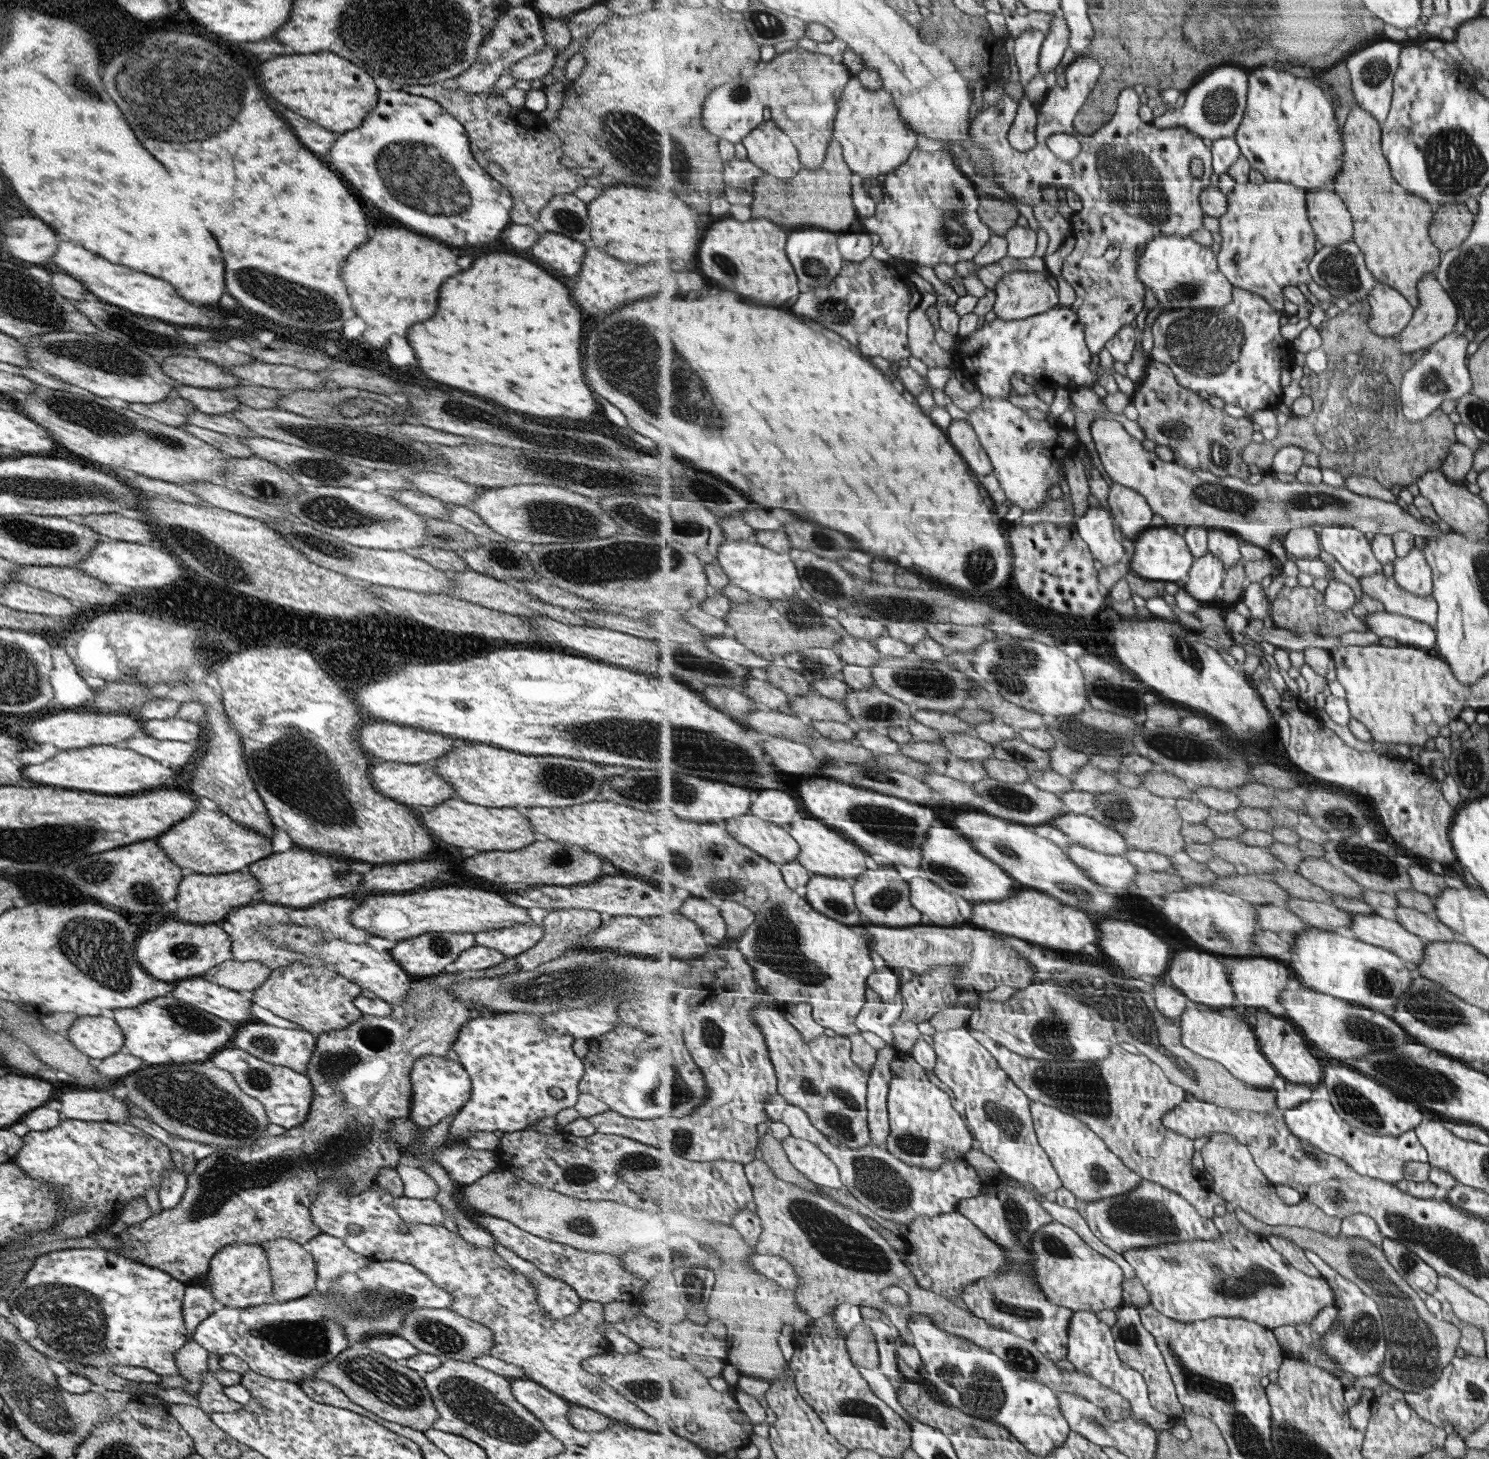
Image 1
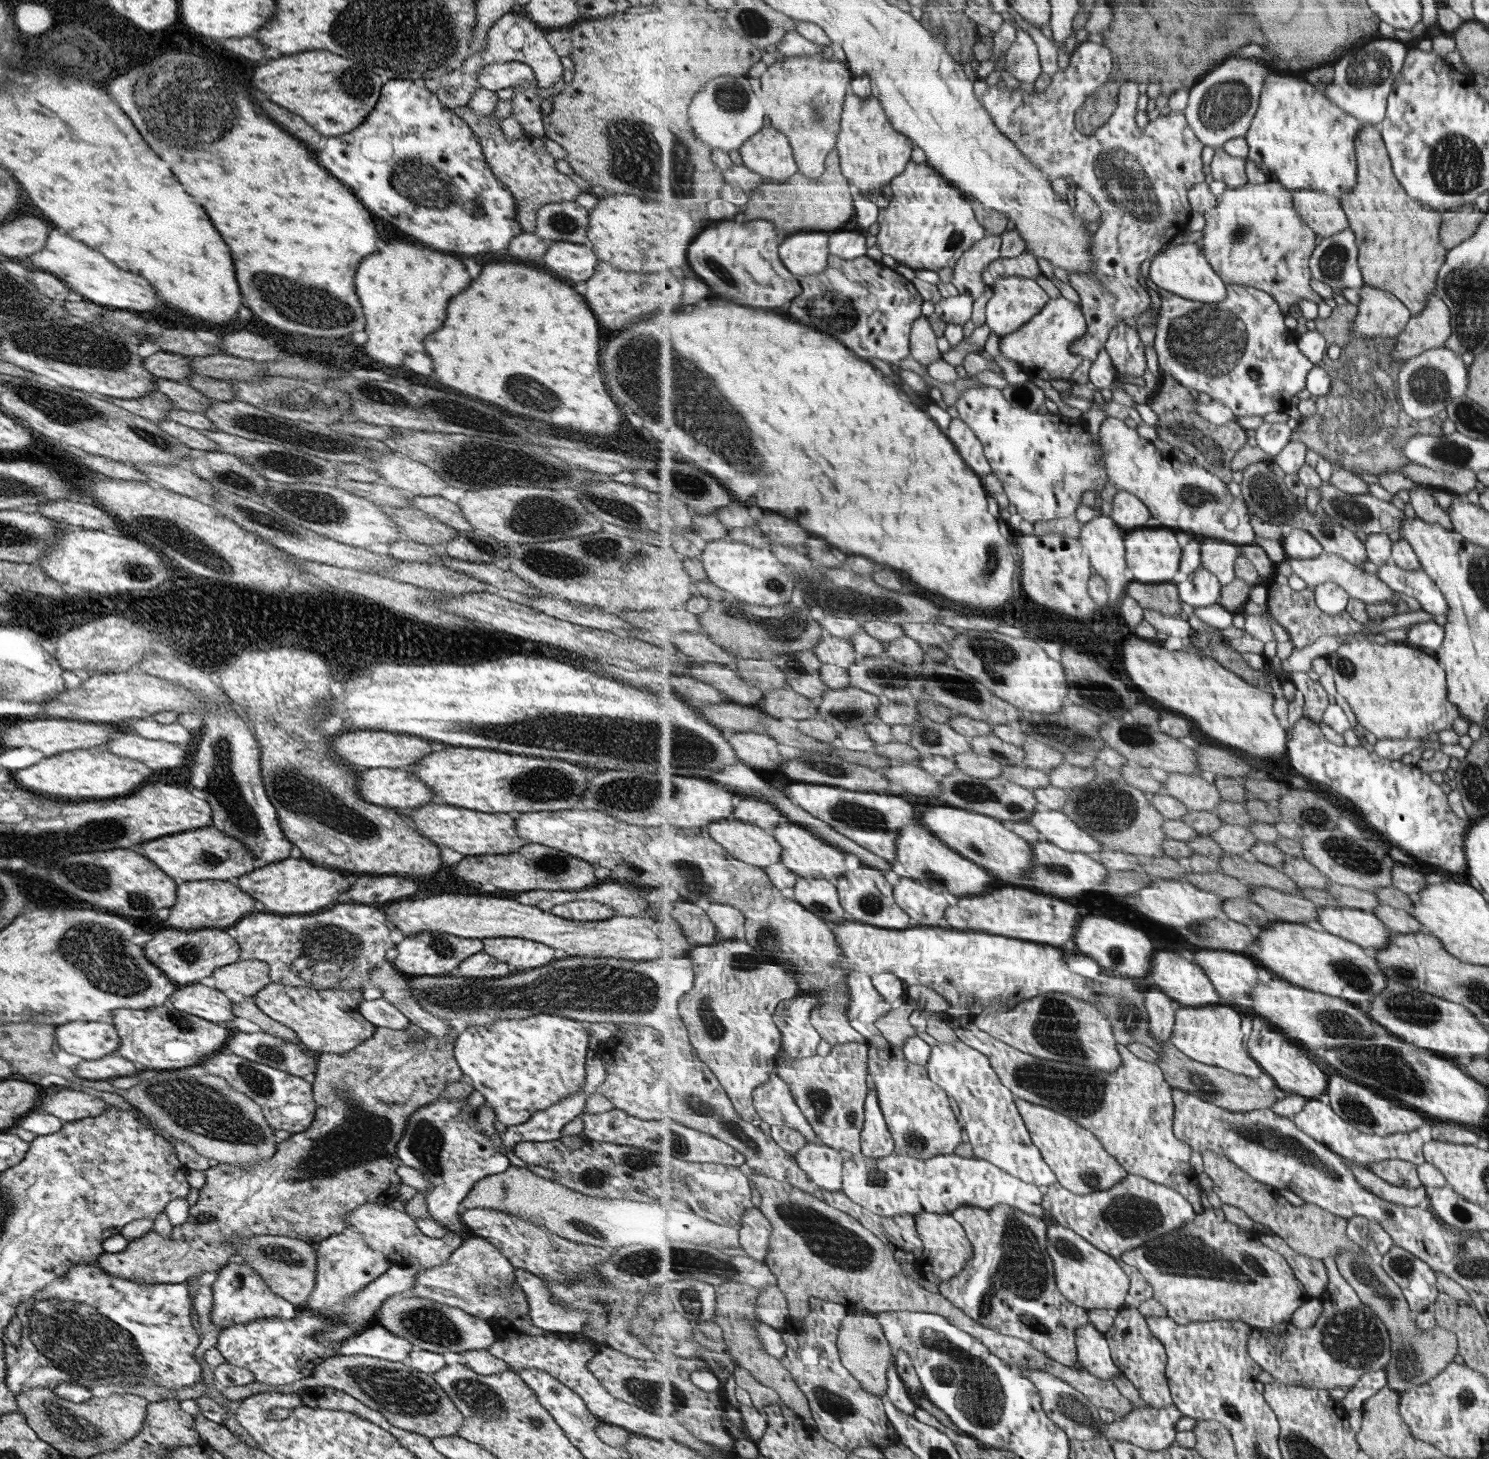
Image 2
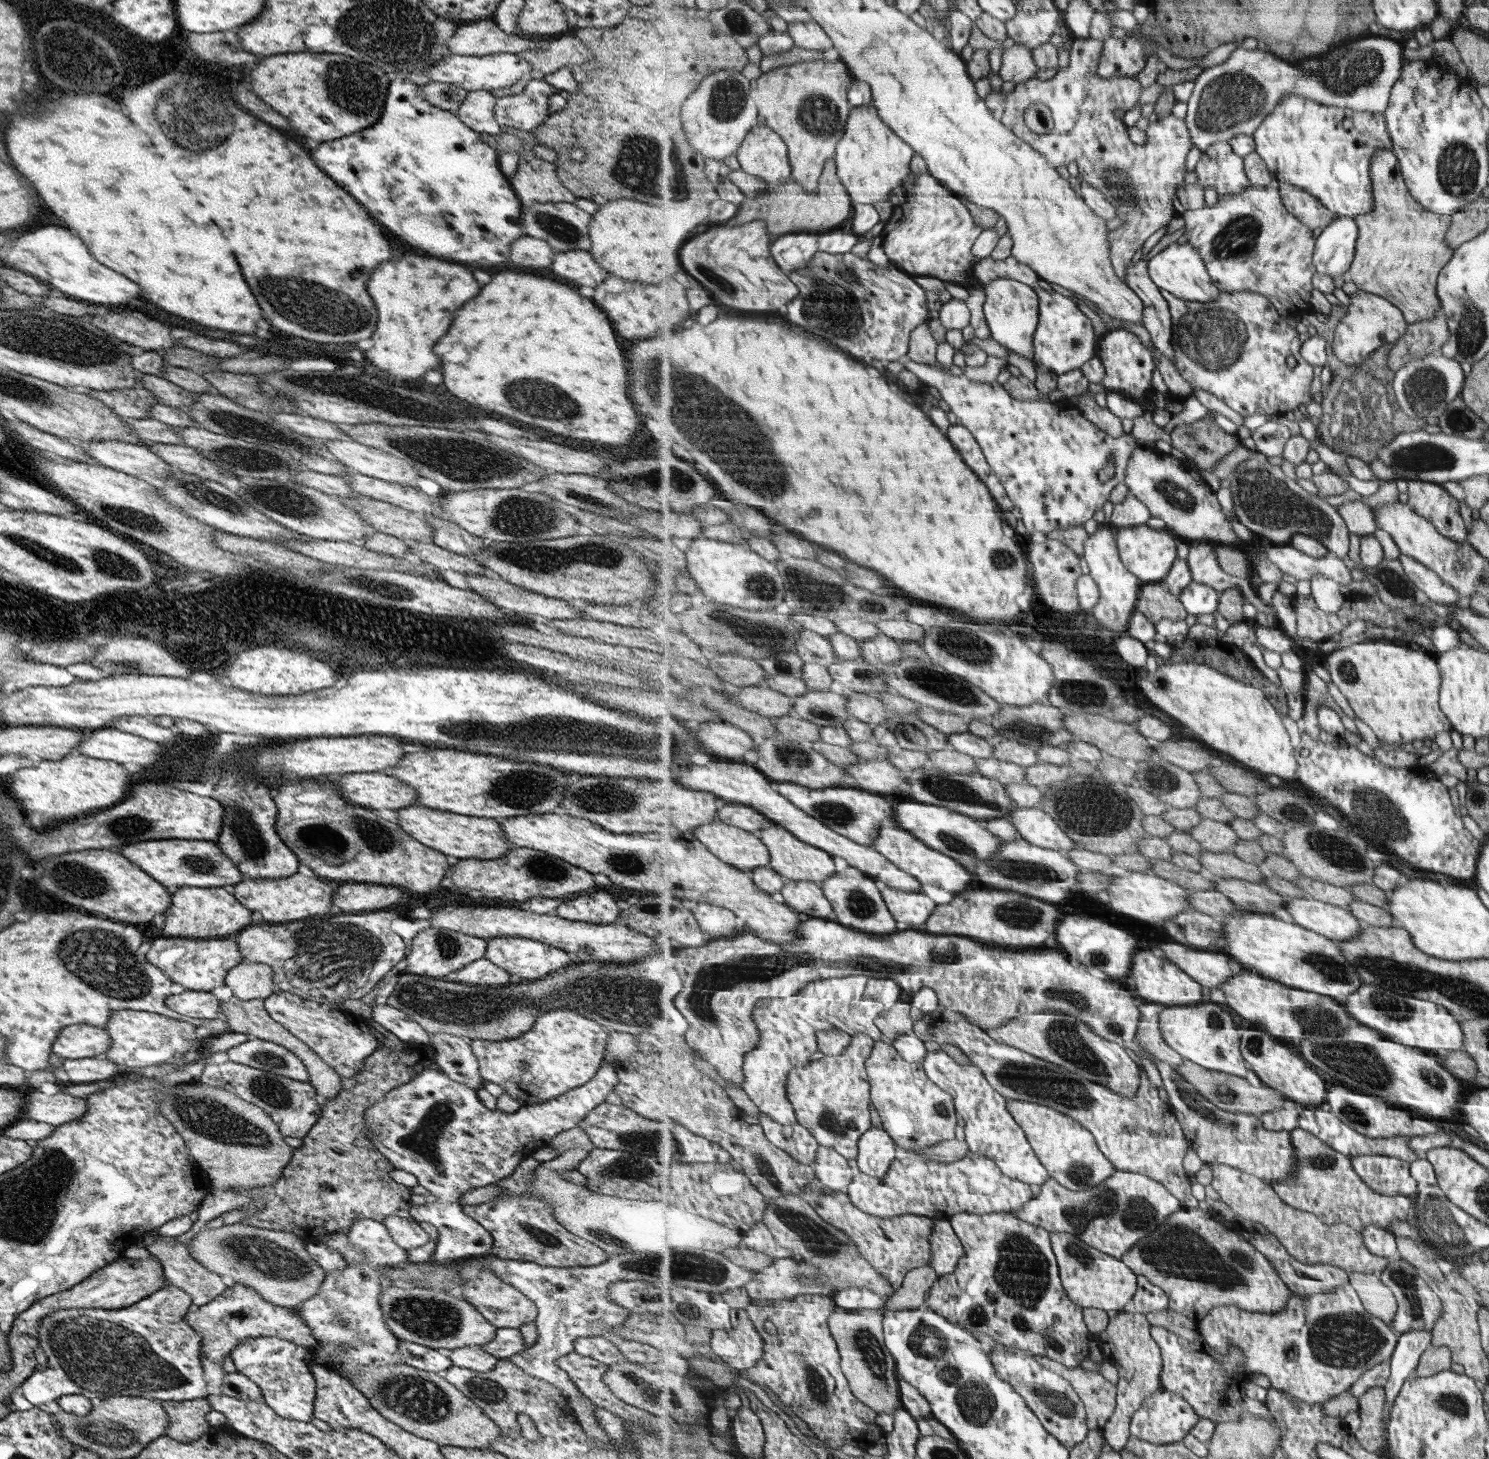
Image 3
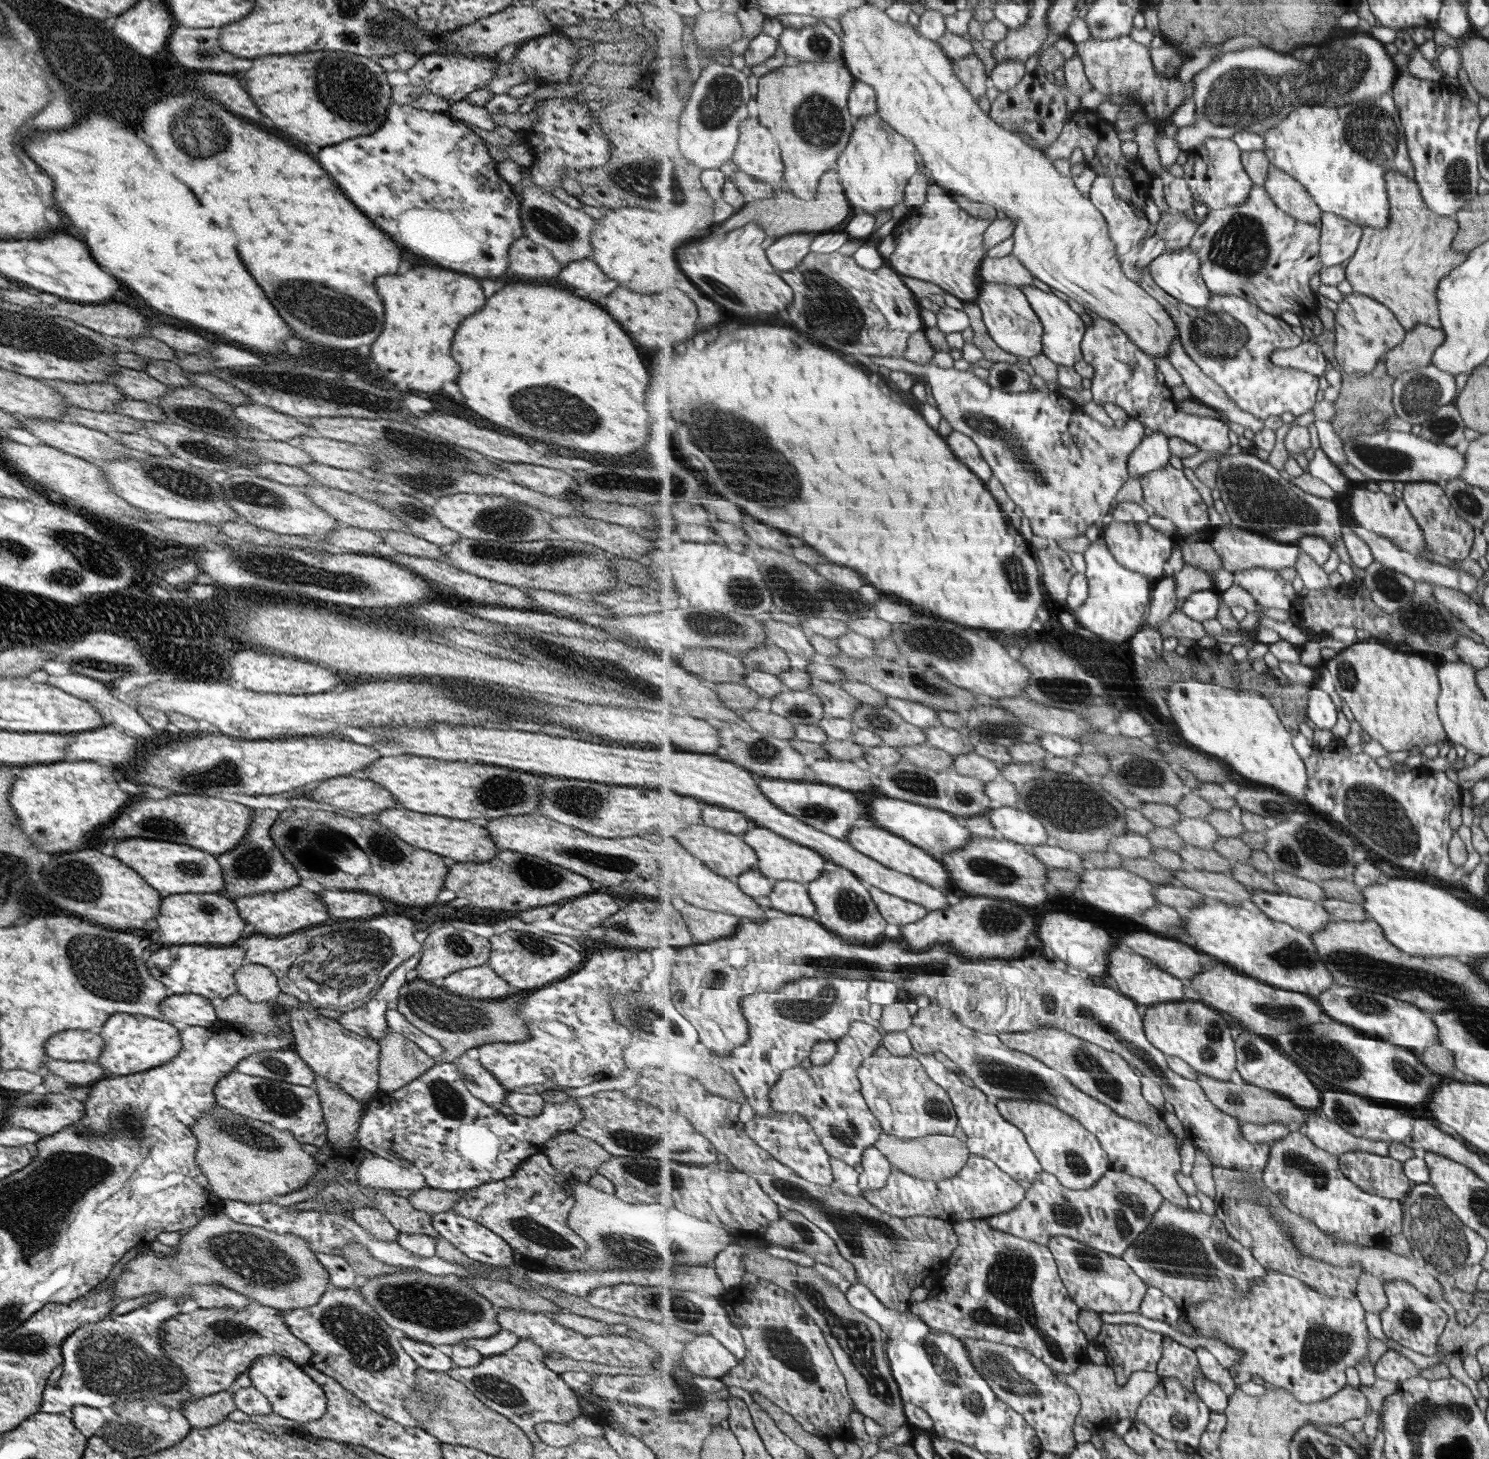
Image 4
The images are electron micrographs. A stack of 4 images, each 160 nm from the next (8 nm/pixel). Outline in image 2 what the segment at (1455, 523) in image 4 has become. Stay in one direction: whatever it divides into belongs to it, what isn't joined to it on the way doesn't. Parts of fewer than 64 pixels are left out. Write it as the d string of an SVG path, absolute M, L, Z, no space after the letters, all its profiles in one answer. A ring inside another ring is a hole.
M1420 485L1409 492L1409 502L1416 516L1429 524L1443 525L1449 531L1454 530L1450 507L1443 508L1431 494L1431 486Z

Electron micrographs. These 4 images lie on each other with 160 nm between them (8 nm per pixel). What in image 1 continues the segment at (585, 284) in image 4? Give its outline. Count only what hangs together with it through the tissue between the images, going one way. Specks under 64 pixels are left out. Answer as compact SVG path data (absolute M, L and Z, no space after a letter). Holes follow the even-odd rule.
M540 231L528 252L541 264L547 264L549 268L569 277L579 272L585 249L584 244L576 240L554 232Z

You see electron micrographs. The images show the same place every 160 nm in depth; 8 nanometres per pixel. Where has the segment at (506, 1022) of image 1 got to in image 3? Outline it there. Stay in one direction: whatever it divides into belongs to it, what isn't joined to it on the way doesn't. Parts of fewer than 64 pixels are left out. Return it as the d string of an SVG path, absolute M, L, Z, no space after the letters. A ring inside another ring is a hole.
M569 1008L545 1010L532 1028L507 1040L471 1039L478 1074L488 1086L497 1086L521 1107L541 1104L583 1086L603 1061L608 1030Z

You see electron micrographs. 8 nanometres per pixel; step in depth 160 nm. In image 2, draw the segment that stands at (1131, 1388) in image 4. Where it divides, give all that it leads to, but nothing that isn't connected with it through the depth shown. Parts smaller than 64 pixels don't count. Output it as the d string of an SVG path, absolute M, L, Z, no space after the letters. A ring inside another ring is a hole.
M750 1169L745 1170L760 1193L760 1210L773 1226L765 1261L778 1276L777 1285L786 1297L791 1317L807 1316L810 1313L810 1299L813 1297L841 1303L847 1308L847 1316L876 1318L875 1313L887 1310L937 1313L948 1318L961 1330L972 1333L988 1345L992 1353L1001 1356L1001 1360L1013 1368L1040 1370L1057 1376L1082 1392L1101 1410L1112 1410L1117 1417L1127 1416L1133 1410L1131 1400L1123 1397L1111 1380L1103 1380L1078 1366L1074 1368L1052 1360L1029 1341L1016 1336L1003 1336L1003 1332L981 1324L940 1292L929 1292L923 1288L901 1269L894 1250L853 1216L833 1208L833 1205L790 1182L755 1173Z

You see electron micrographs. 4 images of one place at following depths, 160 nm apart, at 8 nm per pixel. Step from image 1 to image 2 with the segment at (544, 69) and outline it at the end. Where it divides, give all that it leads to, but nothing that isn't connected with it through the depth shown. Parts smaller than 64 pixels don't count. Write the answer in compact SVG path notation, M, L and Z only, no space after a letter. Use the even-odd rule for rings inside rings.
M517 60L492 62L476 73L479 86L492 91L517 87L522 80L535 79L532 68Z

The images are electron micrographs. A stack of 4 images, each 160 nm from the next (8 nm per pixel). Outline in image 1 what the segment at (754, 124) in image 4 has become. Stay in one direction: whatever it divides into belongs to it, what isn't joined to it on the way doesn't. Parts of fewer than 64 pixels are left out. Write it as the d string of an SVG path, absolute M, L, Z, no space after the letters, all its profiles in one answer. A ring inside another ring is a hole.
M769 120L743 140L748 160L770 175L793 179L804 168L793 139Z

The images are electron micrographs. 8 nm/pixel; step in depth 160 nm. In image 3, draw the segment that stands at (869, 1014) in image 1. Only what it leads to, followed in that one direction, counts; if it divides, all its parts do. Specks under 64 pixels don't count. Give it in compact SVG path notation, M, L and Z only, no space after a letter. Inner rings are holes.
M853 975L816 980L799 993L783 998L763 998L754 1009L754 1019L762 1032L758 1047L745 1054L745 1082L742 1088L760 1109L781 1125L798 1124L796 1109L789 1102L787 1084L793 1069L811 1065L811 1056L817 1052L821 1031L831 1028L855 1034L868 1034L875 1041L883 1038L876 1020L887 1009L886 1005L868 996L868 976Z

